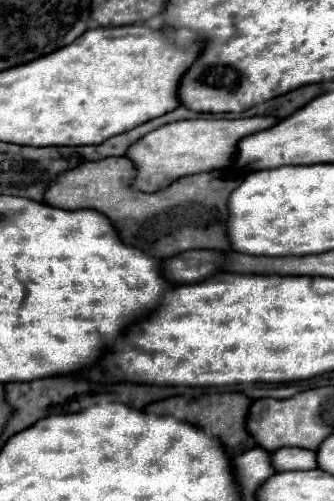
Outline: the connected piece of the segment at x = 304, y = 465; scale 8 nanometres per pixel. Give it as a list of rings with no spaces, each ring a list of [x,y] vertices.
[[[282,447],[270,455],[276,471],[306,471],[316,469],[316,453],[298,447]]]

